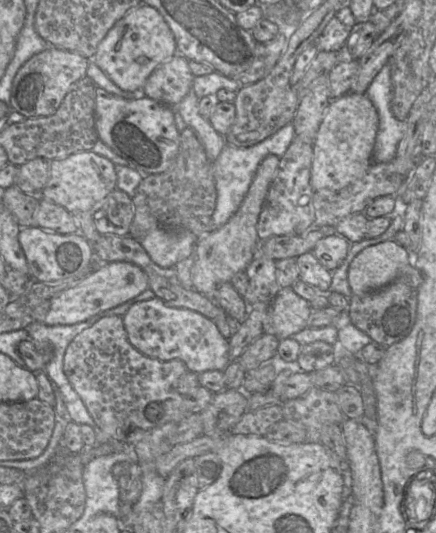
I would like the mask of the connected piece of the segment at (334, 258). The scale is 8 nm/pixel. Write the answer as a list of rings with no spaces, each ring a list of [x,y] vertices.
[[[334,228],[322,230],[325,230],[326,233],[311,252],[321,265],[332,271],[344,261],[350,242],[343,236],[336,234]]]

